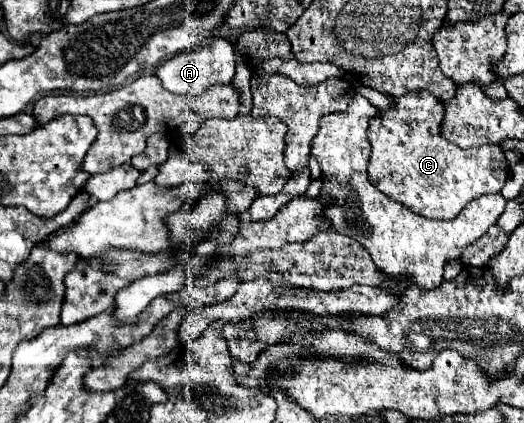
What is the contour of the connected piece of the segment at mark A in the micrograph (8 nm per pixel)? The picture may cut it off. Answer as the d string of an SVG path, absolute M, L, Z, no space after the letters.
M214 39L214 41L210 41L210 45L178 53L172 59L164 61L160 65L160 81L162 81L164 89L168 89L170 93L196 97L196 95L204 93L210 85L230 83L234 77L234 67L236 67L234 45L228 39Z

